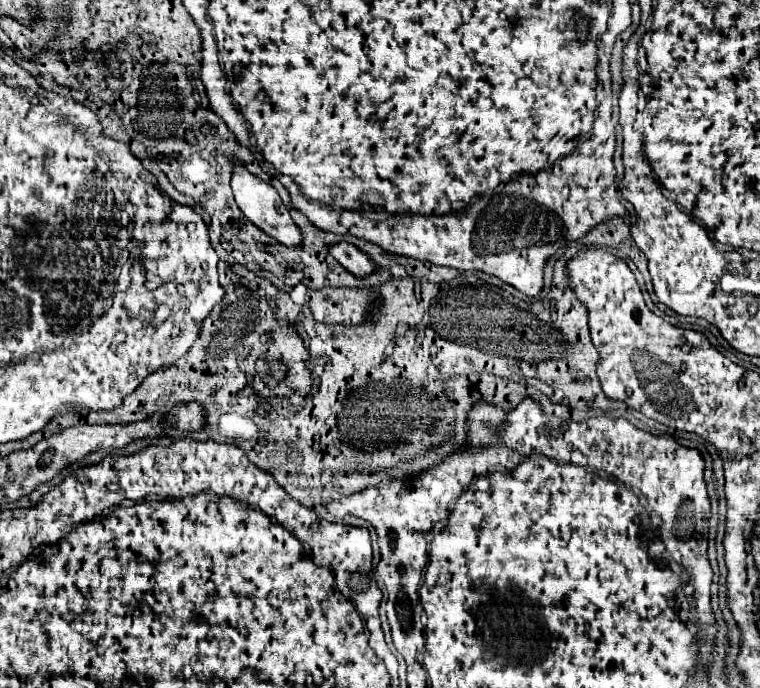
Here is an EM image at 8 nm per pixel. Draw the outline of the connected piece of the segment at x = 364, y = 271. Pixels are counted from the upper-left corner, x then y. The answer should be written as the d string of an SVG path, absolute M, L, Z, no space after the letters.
M335 242L333 246L329 246L329 254L333 254L333 258L345 268L349 270L351 274L359 276L359 278L365 278L367 274L371 274L375 268L373 268L373 262L367 254L363 254L361 250L357 250L353 244L349 242Z

